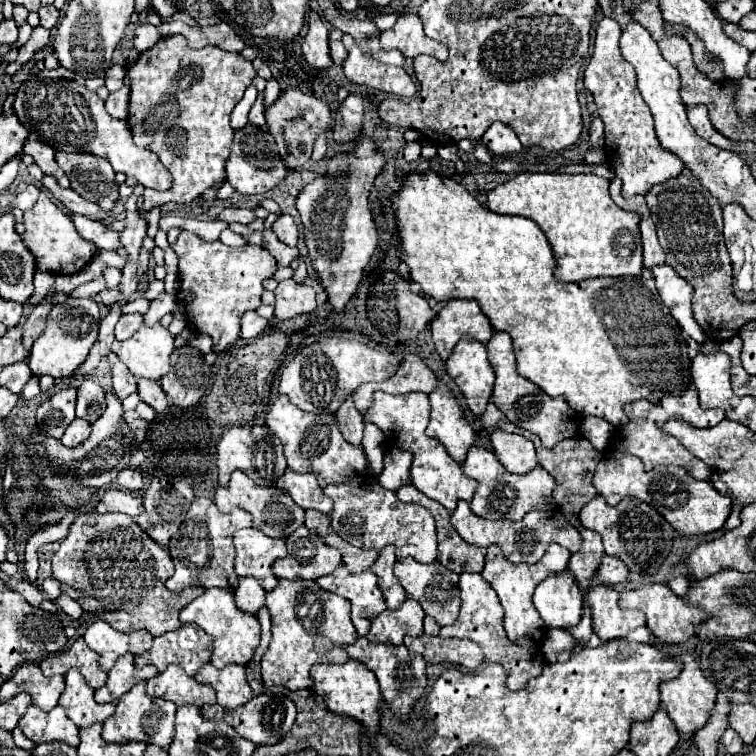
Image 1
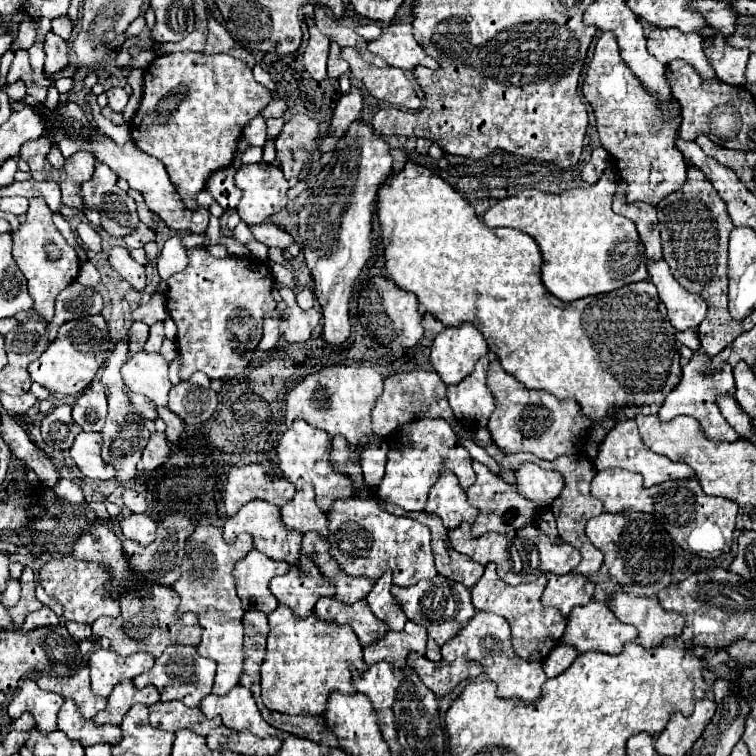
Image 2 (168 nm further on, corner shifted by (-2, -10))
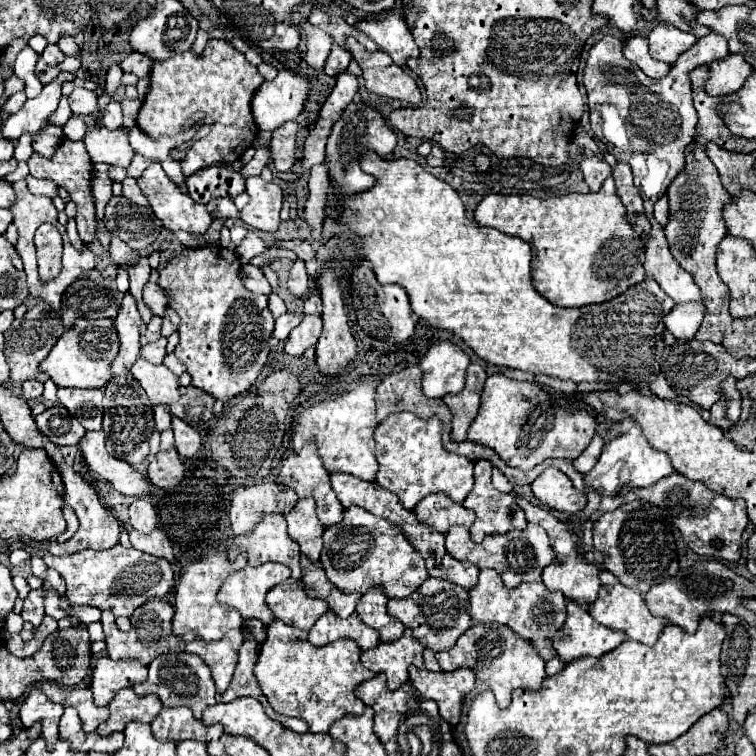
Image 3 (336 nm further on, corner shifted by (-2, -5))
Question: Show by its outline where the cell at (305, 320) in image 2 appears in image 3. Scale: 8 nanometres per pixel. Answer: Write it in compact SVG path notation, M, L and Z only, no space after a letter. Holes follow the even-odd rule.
M306 316L304 320L290 332L288 340L286 340L286 354L290 356L302 356L310 346L314 346L318 342L322 334L322 320L320 316Z

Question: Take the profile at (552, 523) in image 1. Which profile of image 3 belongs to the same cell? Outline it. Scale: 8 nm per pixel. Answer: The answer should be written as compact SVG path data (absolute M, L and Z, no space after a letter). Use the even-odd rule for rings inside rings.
M528 524L524 530L510 530L506 534L486 536L480 544L470 540L468 528L454 526L454 530L448 530L446 534L446 552L456 560L472 562L480 570L494 568L496 572L500 572L500 578L508 588L516 588L522 582L540 582L542 578L540 574L544 566L556 562L546 532L542 530L542 526L534 526L534 524Z

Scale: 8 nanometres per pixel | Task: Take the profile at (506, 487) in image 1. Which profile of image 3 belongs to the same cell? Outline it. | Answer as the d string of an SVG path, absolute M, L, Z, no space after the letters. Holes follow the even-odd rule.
M478 460L474 464L474 480L476 482L474 482L474 488L468 494L468 498L462 502L466 508L474 510L474 514L476 514L476 522L470 528L470 536L474 542L482 542L484 536L488 536L488 534L502 534L512 528L524 528L528 524L522 508L514 502L514 496L494 490L494 486L490 482L490 470L492 470L492 464L488 460Z

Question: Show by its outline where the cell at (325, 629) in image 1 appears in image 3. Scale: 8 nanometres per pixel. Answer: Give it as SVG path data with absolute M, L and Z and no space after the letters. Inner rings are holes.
M272 622L268 626L268 638L260 648L254 676L278 714L300 718L310 726L312 734L320 734L328 732L336 720L364 712L364 702L356 698L354 690L360 682L374 678L374 674L360 664L362 650L358 650L356 642L338 640L330 646L316 648L310 646L306 636L306 632L294 630L284 622Z

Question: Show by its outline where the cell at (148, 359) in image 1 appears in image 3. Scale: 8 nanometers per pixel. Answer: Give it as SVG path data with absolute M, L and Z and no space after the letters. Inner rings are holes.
M138 360L132 366L132 374L138 380L138 384L144 388L144 392L148 394L152 406L170 406L174 402L178 402L180 398L180 384L178 384L178 376L174 372L170 372L166 366L154 366L148 360Z

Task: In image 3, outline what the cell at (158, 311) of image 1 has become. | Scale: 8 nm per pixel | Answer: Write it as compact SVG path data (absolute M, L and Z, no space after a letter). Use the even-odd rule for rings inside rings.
M160 338L158 342L150 342L142 348L142 356L152 362L152 364L162 364L164 356L166 356L166 338Z

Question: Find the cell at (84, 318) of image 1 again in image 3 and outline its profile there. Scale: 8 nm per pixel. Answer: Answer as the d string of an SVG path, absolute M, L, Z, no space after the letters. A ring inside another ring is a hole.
M80 318L62 338L56 342L54 350L42 362L42 372L46 372L56 386L64 388L102 388L114 378L110 366L118 354L120 340L112 320L86 320Z

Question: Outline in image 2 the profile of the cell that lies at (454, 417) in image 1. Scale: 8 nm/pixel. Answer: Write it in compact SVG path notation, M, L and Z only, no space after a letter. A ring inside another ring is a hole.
M418 419L407 423L402 429L396 429L386 436L386 441L389 447L386 475L376 489L376 495L384 503L400 505L406 511L422 511L428 491L438 479L440 465L446 465L446 469L450 469L458 477L464 489L468 489L476 479L472 469L472 457L458 443L458 437L454 435L450 423L444 419Z

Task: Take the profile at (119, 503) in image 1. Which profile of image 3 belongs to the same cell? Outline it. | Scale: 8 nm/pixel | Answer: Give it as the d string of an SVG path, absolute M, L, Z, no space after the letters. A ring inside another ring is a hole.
M160 528L154 530L150 536L132 530L130 532L130 544L136 550L140 550L140 552L146 552L146 554L152 554L152 556L158 556L158 558L164 558L168 562L174 562L170 540L168 540L168 536Z

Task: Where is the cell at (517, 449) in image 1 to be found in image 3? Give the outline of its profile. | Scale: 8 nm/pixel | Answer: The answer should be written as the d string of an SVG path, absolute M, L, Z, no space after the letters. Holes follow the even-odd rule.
M556 468L544 470L534 482L532 482L532 492L534 496L546 504L552 510L566 512L566 514L576 514L584 510L586 506L586 494L574 488L570 478L562 474Z

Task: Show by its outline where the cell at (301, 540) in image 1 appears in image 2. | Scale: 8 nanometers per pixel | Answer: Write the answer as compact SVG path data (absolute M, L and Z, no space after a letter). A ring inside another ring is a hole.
M304 553L286 575L278 575L270 581L270 591L276 595L278 603L288 605L300 617L310 615L322 595L336 593L334 583L330 583L320 567L316 567Z

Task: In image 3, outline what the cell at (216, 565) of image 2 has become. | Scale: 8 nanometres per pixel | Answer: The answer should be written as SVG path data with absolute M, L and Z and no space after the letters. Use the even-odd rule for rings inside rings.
M212 552L202 560L196 560L188 564L186 572L180 578L178 590L176 590L176 602L174 602L174 620L172 620L172 634L174 636L184 636L188 632L194 632L200 640L212 642L212 640L222 640L228 630L232 628L242 628L242 620L238 618L238 612L230 606L222 606L216 600L216 594L222 586L222 582L242 570L246 566L246 558L240 554L234 562L230 562L224 554Z

